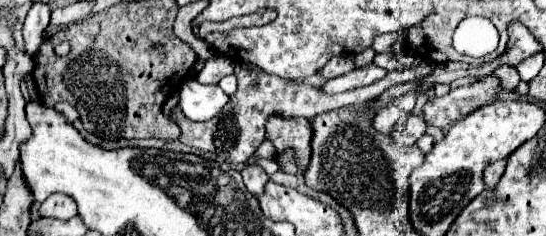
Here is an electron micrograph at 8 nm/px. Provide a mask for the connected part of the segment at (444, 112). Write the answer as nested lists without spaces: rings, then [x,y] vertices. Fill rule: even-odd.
[[[487,75],[483,79],[477,79],[475,83],[451,89],[443,97],[431,97],[423,107],[425,123],[435,125],[439,129],[451,127],[477,107],[489,105],[499,93],[501,79],[495,75]]]

